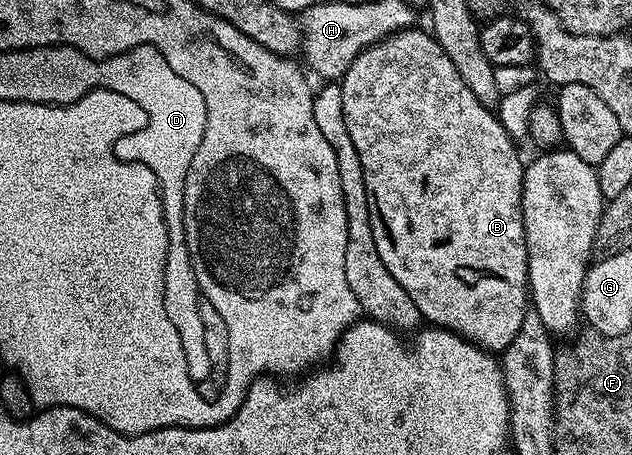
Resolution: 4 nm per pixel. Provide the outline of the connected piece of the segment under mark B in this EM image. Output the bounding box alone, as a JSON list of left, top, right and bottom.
[340,27,531,354]

